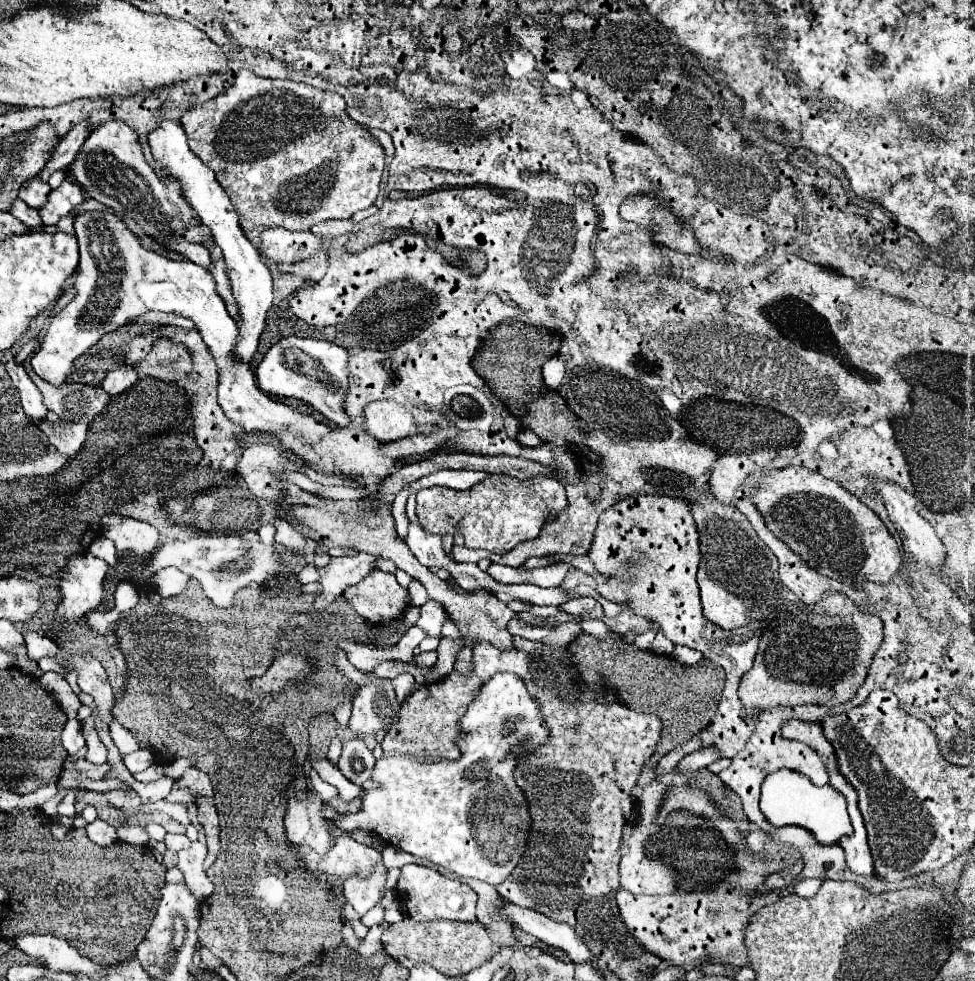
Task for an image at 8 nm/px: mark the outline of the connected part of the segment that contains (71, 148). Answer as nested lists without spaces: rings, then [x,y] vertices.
[[[85,123],[73,127],[73,129],[69,131],[69,135],[65,135],[65,137],[55,145],[55,149],[53,149],[53,153],[51,153],[51,157],[49,157],[49,161],[45,163],[45,167],[43,167],[41,173],[39,173],[39,179],[41,179],[41,181],[47,181],[55,171],[67,169],[67,165],[71,165],[71,161],[75,161],[75,155],[77,155],[79,147],[83,145],[83,141],[85,141],[87,137],[89,137],[89,133],[87,133]]]

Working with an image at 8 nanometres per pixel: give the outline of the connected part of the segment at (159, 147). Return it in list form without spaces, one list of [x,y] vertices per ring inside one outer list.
[[[169,121],[161,123],[161,127],[157,131],[149,133],[149,145],[151,145],[151,153],[153,153],[155,161],[161,163],[163,171],[181,185],[181,193],[187,199],[187,203],[191,205],[191,209],[195,211],[197,219],[211,231],[215,243],[223,251],[227,277],[231,281],[233,297],[235,297],[237,307],[239,307],[239,317],[237,317],[239,337],[237,337],[237,343],[233,347],[233,359],[251,363],[251,359],[253,359],[253,355],[257,351],[259,335],[261,335],[261,331],[265,327],[267,311],[273,305],[271,303],[271,299],[273,299],[271,271],[263,263],[257,247],[245,237],[243,229],[239,227],[237,213],[233,211],[227,193],[221,189],[217,179],[213,177],[213,171],[209,167],[205,167],[199,161],[199,157],[189,149],[187,135],[185,135],[183,127],[179,123],[169,123]]]

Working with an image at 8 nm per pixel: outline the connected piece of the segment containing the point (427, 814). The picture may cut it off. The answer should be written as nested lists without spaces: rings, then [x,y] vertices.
[[[495,673],[487,683],[483,683],[459,719],[457,727],[457,745],[461,749],[461,757],[457,761],[417,761],[409,753],[395,753],[389,757],[383,755],[377,759],[371,777],[379,787],[365,791],[363,809],[355,815],[339,819],[337,825],[347,831],[373,831],[385,843],[427,859],[459,877],[473,877],[491,885],[499,885],[519,863],[531,833],[529,805],[525,793],[515,783],[517,757],[531,747],[537,749],[545,745],[551,737],[551,729],[545,723],[541,705],[535,697],[531,697],[525,681],[515,673]]]

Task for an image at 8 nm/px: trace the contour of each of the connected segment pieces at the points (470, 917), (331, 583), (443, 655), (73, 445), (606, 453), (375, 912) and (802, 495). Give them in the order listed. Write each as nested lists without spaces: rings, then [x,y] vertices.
[[[405,865],[401,869],[401,877],[397,883],[397,895],[401,903],[409,909],[411,917],[417,921],[435,921],[435,919],[451,919],[451,921],[475,921],[475,903],[477,893],[461,883],[459,879],[451,879],[441,875],[439,871],[423,865]]]
[[[357,553],[353,557],[335,557],[331,563],[323,569],[321,573],[321,595],[315,599],[315,609],[323,611],[327,605],[341,595],[349,585],[359,583],[373,567],[371,563],[375,561],[375,555],[369,553]]]
[[[462,635],[455,642],[443,637],[437,648],[438,659],[433,669],[444,675],[452,673],[456,653],[463,647],[465,647],[465,639]]]
[[[51,411],[45,415],[43,421],[35,421],[35,423],[49,437],[49,443],[55,445],[57,451],[63,455],[75,455],[85,441],[85,433],[87,433],[85,423],[65,423]]]
[[[593,363],[593,369],[579,369],[573,379],[575,381],[563,379],[557,391],[565,395],[565,401],[575,411],[575,415],[581,417],[581,421],[587,421],[587,425],[591,425],[591,429],[585,429],[587,439],[583,443],[589,449],[597,451],[601,461],[597,465],[587,463],[581,465],[583,473],[581,483],[565,486],[569,509],[565,509],[565,513],[561,513],[555,521],[547,523],[537,539],[517,545],[517,549],[507,555],[489,553],[487,559],[509,567],[521,567],[529,557],[545,557],[549,553],[587,555],[593,543],[599,513],[605,511],[615,501],[619,501],[621,497],[671,495],[687,499],[701,535],[701,563],[697,579],[705,617],[715,625],[721,625],[723,629],[743,627],[751,621],[763,623],[761,625],[763,637],[759,643],[755,663],[751,671],[745,675],[745,679],[741,679],[739,697],[745,709],[751,709],[753,717],[757,717],[761,711],[773,707],[795,707],[795,705],[835,707],[851,701],[857,689],[863,685],[867,671],[873,663],[873,657],[883,643],[883,621],[871,613],[861,613],[841,593],[827,595],[827,599],[819,601],[813,609],[805,609],[805,605],[797,601],[797,597],[779,581],[777,557],[759,539],[749,519],[735,505],[723,505],[709,493],[709,473],[713,461],[717,461],[721,455],[711,445],[699,443],[693,437],[689,437],[689,433],[669,415],[669,409],[663,403],[665,393],[661,393],[659,389],[649,389],[649,385],[633,385],[633,381],[625,381],[625,377],[613,377],[613,373],[597,373],[597,363]]]
[[[381,900],[379,903],[377,903],[373,908],[371,908],[369,911],[367,911],[367,913],[365,913],[365,915],[359,915],[359,913],[357,913],[357,911],[354,912],[355,913],[355,917],[347,917],[345,914],[345,910],[344,910],[344,920],[346,923],[349,923],[349,921],[347,921],[347,919],[351,919],[351,921],[361,921],[361,925],[363,925],[363,927],[367,927],[367,933],[369,931],[369,929],[375,925],[380,925],[380,922],[382,920],[385,920],[383,918],[383,909],[381,907]]]
[[[805,467],[769,471],[761,477],[753,501],[765,517],[767,527],[801,555],[809,567],[827,577],[845,585],[863,585],[865,579],[887,585],[901,569],[903,555],[881,517],[843,485],[819,473]]]

